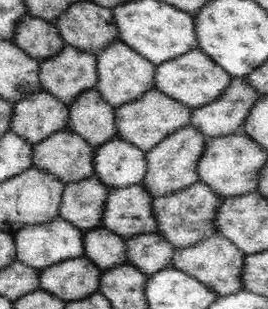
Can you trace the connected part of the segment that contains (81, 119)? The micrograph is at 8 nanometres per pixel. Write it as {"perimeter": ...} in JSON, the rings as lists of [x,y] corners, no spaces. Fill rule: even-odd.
{"perimeter":[[[95,87],[82,90],[67,106],[68,130],[80,135],[92,147],[116,138],[115,108],[104,101]]]}

